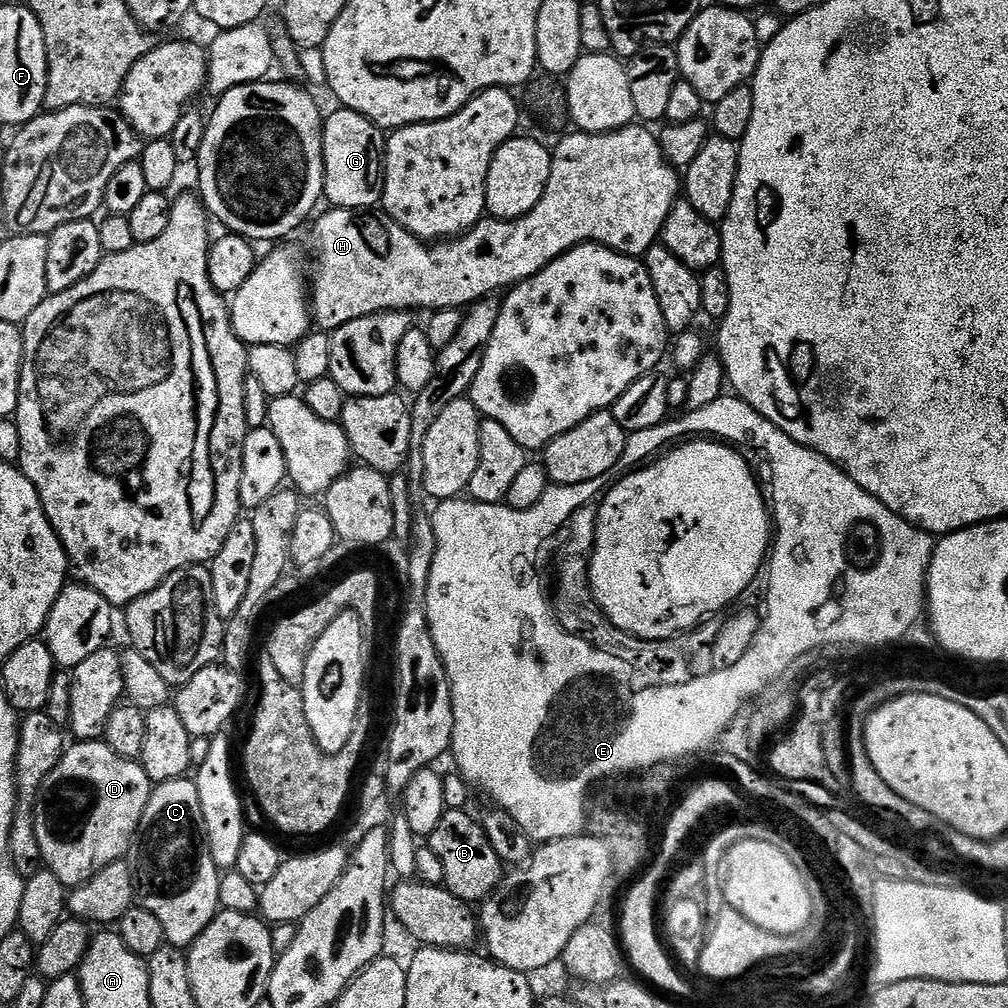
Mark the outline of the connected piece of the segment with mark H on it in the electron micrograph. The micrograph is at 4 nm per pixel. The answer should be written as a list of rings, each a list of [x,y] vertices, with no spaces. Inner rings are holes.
[[[633,122],[628,127],[619,128],[613,132],[573,131],[573,136],[566,137],[552,152],[550,182],[546,182],[546,190],[542,190],[542,198],[538,198],[538,206],[534,206],[534,210],[530,210],[525,216],[517,220],[485,218],[459,238],[432,243],[425,242],[407,232],[402,226],[398,226],[398,222],[391,220],[383,210],[329,207],[328,212],[322,213],[323,211],[321,211],[315,217],[315,220],[317,219],[316,225],[312,228],[312,252],[316,255],[316,273],[311,273],[310,276],[310,316],[315,327],[331,334],[337,328],[346,326],[346,322],[354,322],[358,318],[372,316],[375,312],[408,312],[413,310],[412,308],[464,310],[484,297],[499,293],[499,288],[508,290],[522,281],[528,280],[534,274],[541,272],[547,264],[554,262],[559,256],[566,254],[571,248],[576,248],[580,244],[600,244],[603,248],[613,248],[615,252],[620,252],[624,256],[643,257],[644,253],[650,250],[650,246],[659,241],[660,231],[666,222],[666,214],[670,214],[670,210],[678,203],[678,197],[682,192],[682,180],[677,169],[673,168],[668,159],[664,157],[664,151],[660,149],[657,133],[655,131],[647,132],[646,129],[639,128],[639,126],[644,127]]]

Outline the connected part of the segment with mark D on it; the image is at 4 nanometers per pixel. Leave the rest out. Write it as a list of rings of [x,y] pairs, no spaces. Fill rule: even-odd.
[[[85,740],[73,743],[73,745],[73,748],[71,745],[65,751],[63,758],[58,762],[58,766],[54,766],[54,770],[50,770],[50,774],[46,774],[46,778],[36,795],[36,809],[34,809],[34,830],[40,847],[40,860],[43,867],[52,872],[54,878],[58,878],[58,882],[62,882],[65,889],[68,890],[74,889],[80,884],[85,884],[87,880],[94,878],[94,874],[98,874],[98,870],[106,870],[106,866],[110,866],[110,862],[125,859],[129,855],[132,840],[135,837],[135,832],[139,830],[139,822],[142,821],[146,802],[150,802],[150,794],[154,787],[151,778],[148,777],[139,760],[127,760],[118,754],[114,754],[114,750],[110,750],[110,746],[106,746],[100,740]]]

